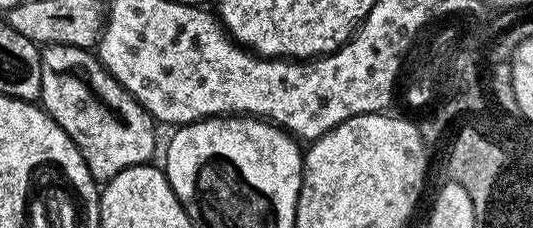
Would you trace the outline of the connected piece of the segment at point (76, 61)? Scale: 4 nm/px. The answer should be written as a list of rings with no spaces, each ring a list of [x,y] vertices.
[[[55,44],[46,46],[41,50],[41,97],[40,105],[43,107],[49,117],[54,118],[67,132],[67,136],[81,150],[83,160],[91,172],[91,176],[98,184],[104,184],[109,179],[115,177],[123,168],[132,166],[143,166],[150,161],[153,153],[158,153],[159,142],[157,146],[157,134],[153,117],[139,105],[107,72],[107,68],[102,64],[101,59],[97,57],[92,49],[84,46],[68,46],[67,44]]]

